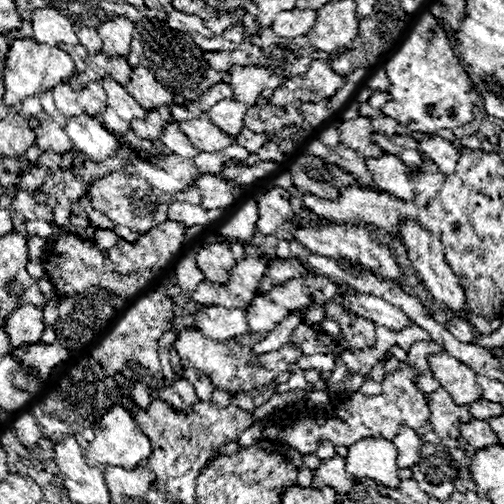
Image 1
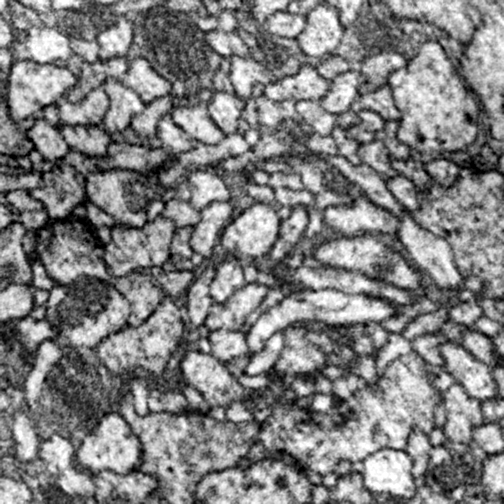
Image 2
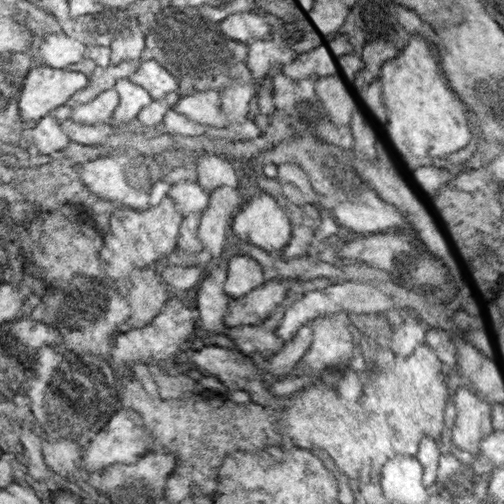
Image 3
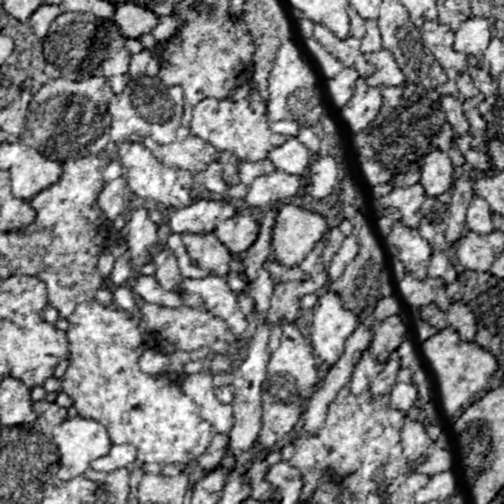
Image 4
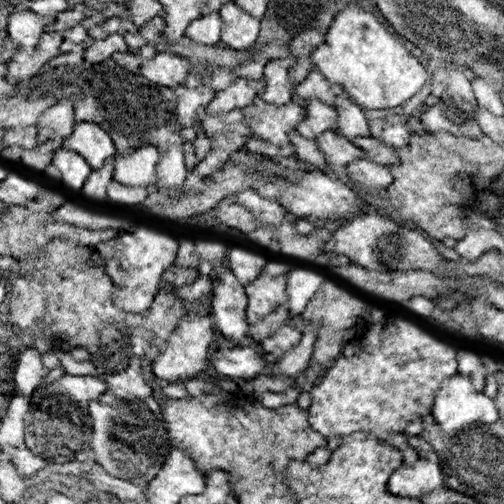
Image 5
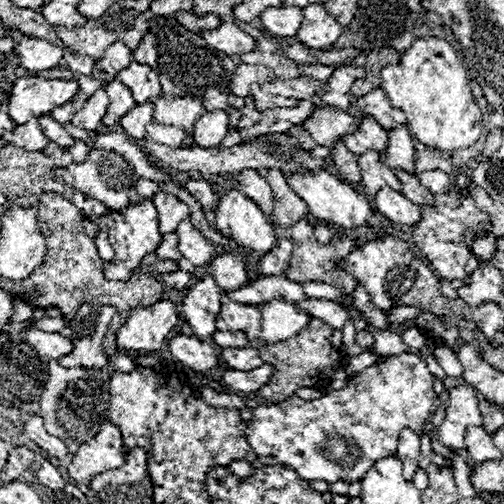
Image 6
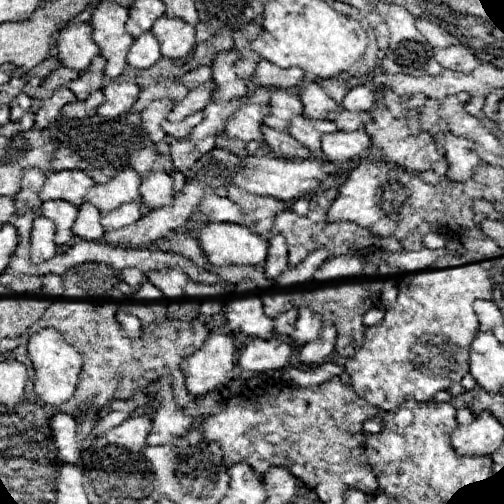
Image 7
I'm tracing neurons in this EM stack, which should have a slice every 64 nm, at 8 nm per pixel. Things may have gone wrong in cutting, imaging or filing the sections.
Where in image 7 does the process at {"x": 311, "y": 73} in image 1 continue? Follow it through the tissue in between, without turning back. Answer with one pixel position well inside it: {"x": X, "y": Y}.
{"x": 199, "y": 98}

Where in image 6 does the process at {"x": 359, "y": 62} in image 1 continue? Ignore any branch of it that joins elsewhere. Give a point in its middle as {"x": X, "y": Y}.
{"x": 318, "y": 72}

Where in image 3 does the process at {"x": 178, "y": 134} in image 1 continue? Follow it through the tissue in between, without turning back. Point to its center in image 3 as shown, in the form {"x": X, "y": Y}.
{"x": 176, "y": 125}

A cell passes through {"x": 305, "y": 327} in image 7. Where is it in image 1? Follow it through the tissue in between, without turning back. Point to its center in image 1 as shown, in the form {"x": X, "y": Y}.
{"x": 217, "y": 323}

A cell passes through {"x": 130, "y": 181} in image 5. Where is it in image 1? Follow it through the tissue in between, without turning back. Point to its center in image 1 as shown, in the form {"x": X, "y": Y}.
{"x": 206, "y": 136}

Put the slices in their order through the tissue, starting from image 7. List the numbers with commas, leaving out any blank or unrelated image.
7, 6, 5, 4, 3, 2, 1

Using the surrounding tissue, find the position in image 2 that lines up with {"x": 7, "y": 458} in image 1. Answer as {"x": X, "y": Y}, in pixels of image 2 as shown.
{"x": 0, "y": 459}

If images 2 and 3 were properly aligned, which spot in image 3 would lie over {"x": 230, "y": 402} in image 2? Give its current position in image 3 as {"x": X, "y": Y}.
{"x": 256, "y": 387}

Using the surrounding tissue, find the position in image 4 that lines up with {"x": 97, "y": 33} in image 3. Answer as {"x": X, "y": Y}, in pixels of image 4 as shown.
{"x": 394, "y": 30}

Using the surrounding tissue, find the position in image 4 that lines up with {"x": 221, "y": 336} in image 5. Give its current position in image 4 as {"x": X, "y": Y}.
{"x": 168, "y": 211}

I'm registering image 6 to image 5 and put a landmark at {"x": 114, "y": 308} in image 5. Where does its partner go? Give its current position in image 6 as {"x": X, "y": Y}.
{"x": 95, "y": 274}

